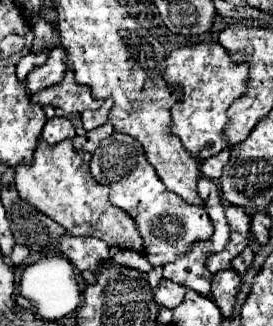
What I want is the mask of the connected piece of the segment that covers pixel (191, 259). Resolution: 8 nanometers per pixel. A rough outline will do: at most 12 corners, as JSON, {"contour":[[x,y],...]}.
{"contour":[[199,180],[199,196],[215,226],[195,244],[163,268],[163,278],[211,298],[209,254],[227,246],[231,230],[217,184]]}

